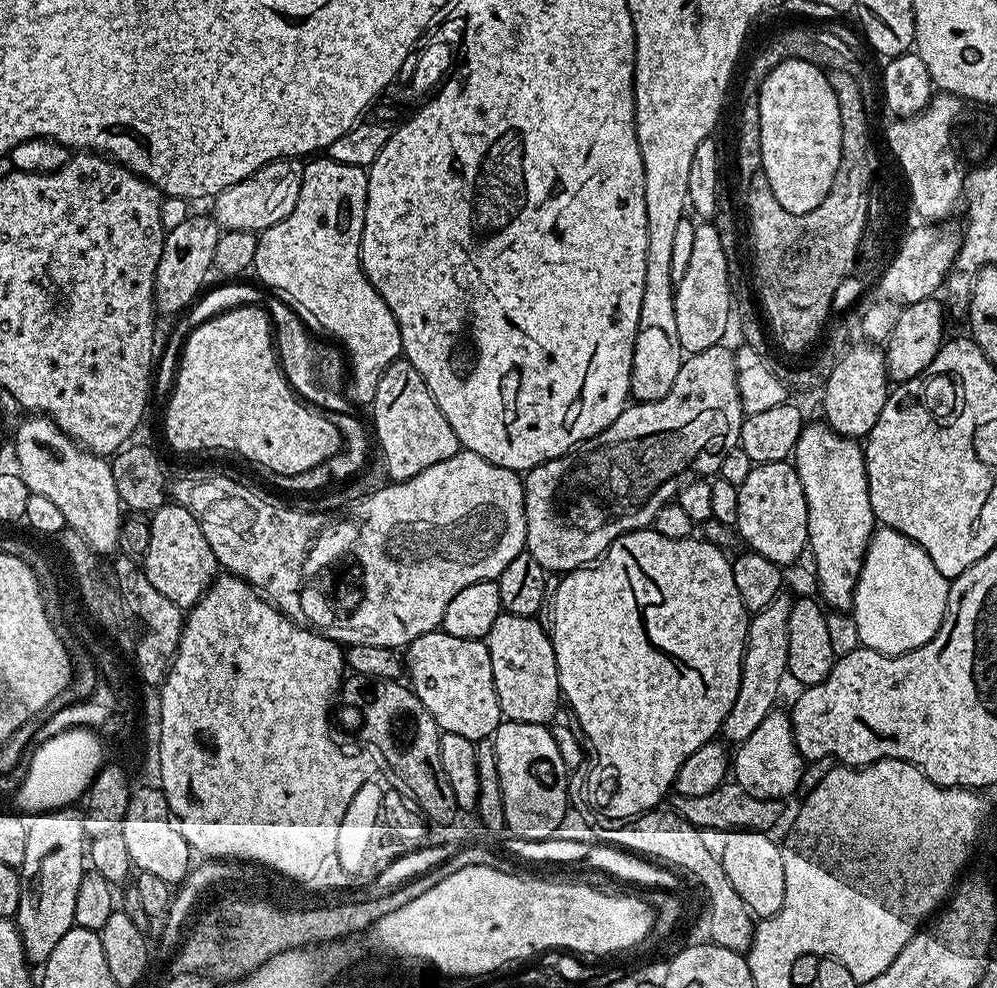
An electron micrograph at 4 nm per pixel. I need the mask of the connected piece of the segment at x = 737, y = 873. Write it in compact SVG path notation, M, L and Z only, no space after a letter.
M749 830L733 831L729 835L729 842L720 857L723 869L730 879L734 890L746 902L749 909L757 919L768 919L782 908L785 902L785 858L783 847L771 839L772 836L765 832Z

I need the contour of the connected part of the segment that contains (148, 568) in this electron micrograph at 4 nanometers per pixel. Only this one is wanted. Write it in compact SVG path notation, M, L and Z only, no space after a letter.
M165 502L153 511L148 524L149 546L146 547L142 567L146 578L150 578L150 586L154 586L162 598L170 598L170 602L181 610L194 607L218 575L214 553L201 527L190 511L175 502Z

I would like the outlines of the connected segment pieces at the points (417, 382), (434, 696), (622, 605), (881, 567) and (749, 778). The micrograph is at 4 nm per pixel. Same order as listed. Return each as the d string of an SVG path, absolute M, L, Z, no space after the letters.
M401 358L386 366L370 411L374 440L380 443L389 481L414 478L414 474L422 474L426 466L434 466L434 462L442 462L461 451L460 439L458 434L454 434L454 426L446 422L446 414L438 410L438 402L434 402L422 374L418 374L418 370L414 370L408 360Z
M443 630L427 632L422 634L422 638L414 638L414 642L408 645L406 649L406 676L410 681L410 687L415 692L416 697L422 702L422 706L426 706L426 710L434 718L434 722L440 727L441 732L449 732L450 734L462 734L462 738L470 738L473 742L478 740L487 740L495 733L496 728L502 722L500 714L500 703L498 702L498 694L494 690L494 666L490 666L490 650L484 640L471 640L470 638L454 638L454 634L446 634Z
M652 528L623 532L604 551L599 560L561 575L556 596L553 595L550 600L553 604L552 645L558 666L560 690L566 704L572 707L572 712L580 723L579 731L590 745L591 755L592 752L596 755L596 761L592 764L592 773L588 776L588 800L606 819L612 820L608 822L627 822L641 816L643 812L659 809L663 805L660 803L663 802L664 795L666 800L669 793L673 791L682 762L686 762L686 758L690 758L690 754L694 754L698 746L708 743L723 729L726 714L730 714L738 698L750 613L742 602L742 594L738 594L738 586L734 586L734 570L730 556L727 556L718 545L711 544L708 540L696 539L664 537Z
M881 527L873 532L868 543L868 553L864 555L864 565L854 590L850 615L858 626L858 638L863 647L878 650L887 656L901 656L934 638L948 610L949 580L938 574L938 566L930 562L930 554L922 550L920 544L915 544L901 532L893 528Z
M774 710L735 749L730 772L738 786L760 799L783 800L790 797L804 776L806 761L796 745L796 735L792 733L792 718L787 711Z

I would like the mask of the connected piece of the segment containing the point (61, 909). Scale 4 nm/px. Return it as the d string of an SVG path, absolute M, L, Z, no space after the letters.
M72 806L33 815L28 820L26 862L22 862L18 871L20 901L14 923L20 931L25 957L40 966L50 958L50 950L58 946L62 934L76 922L74 902L78 902L78 886L82 886L86 875L83 815Z

